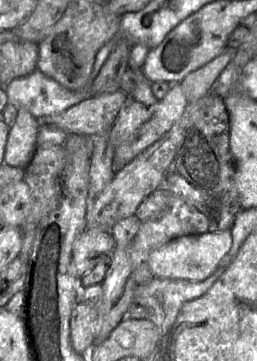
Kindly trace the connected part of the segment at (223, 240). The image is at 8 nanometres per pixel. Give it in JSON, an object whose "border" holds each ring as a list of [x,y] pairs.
{"border":[[[231,230],[180,236],[154,250],[149,256],[149,267],[154,277],[202,281],[215,272],[231,246]]]}

